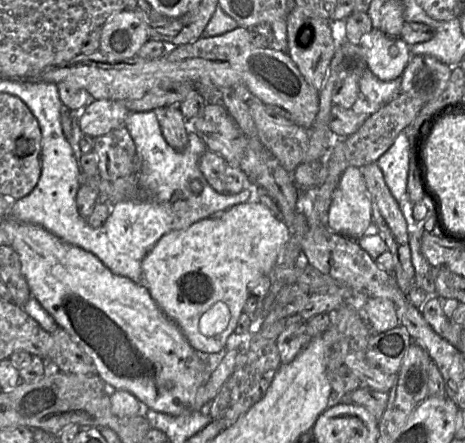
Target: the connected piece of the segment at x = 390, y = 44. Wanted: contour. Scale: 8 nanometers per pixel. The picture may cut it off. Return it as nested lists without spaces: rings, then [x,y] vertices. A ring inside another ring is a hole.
[[[373,29],[362,37],[360,45],[365,51],[367,69],[377,78],[383,81],[401,78],[411,58],[410,46],[404,40]]]

